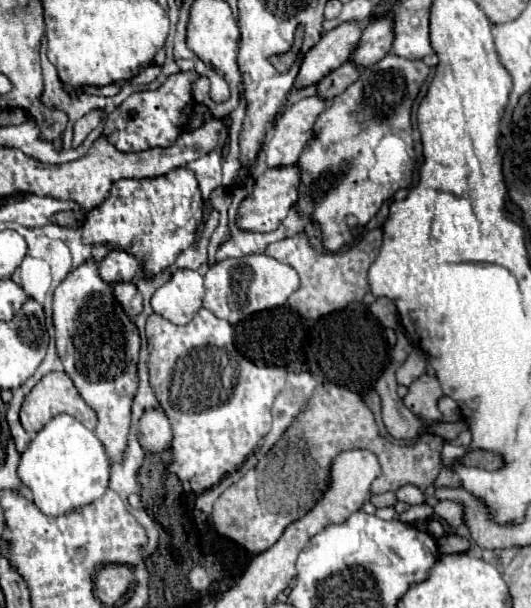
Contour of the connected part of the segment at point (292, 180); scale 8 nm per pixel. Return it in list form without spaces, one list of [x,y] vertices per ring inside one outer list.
[[[296,165],[266,169],[264,173],[260,173],[254,181],[250,195],[238,207],[238,221],[236,221],[238,229],[252,231],[252,233],[274,231],[284,221],[284,217],[288,215],[288,209],[296,203],[298,181],[300,181],[300,171]]]

